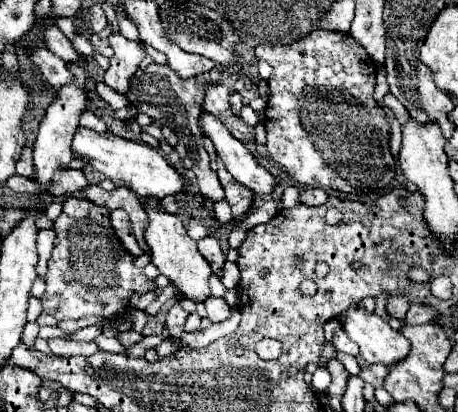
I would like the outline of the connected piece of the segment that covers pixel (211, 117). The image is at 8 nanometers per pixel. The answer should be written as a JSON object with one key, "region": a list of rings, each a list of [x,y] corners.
{"region":[[[204,111],[200,117],[200,123],[202,123],[204,135],[216,147],[218,159],[226,165],[226,169],[238,183],[262,195],[268,195],[274,191],[274,185],[276,185],[274,177],[262,165],[256,163],[256,159],[246,149],[246,145],[238,141],[214,113]]]}

